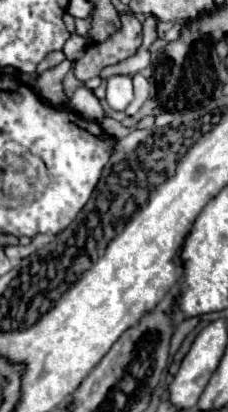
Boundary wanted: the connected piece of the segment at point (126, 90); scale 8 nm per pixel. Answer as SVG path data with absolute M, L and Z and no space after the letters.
M111 77L107 79L107 103L115 111L125 111L127 105L133 101L133 85L131 77Z

